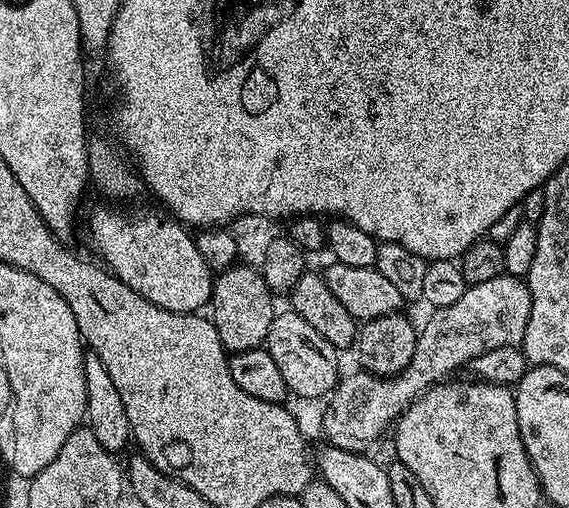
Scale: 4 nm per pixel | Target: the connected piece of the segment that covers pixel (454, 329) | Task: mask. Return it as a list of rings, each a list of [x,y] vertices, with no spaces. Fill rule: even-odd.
[[[503,275],[488,279],[488,283],[469,286],[452,307],[429,314],[426,326],[418,329],[412,359],[399,373],[377,377],[374,373],[357,371],[339,380],[322,417],[325,440],[344,451],[363,452],[367,448],[365,445],[372,444],[386,428],[387,432],[416,398],[457,374],[454,372],[461,365],[462,368],[469,366],[476,355],[484,355],[484,351],[492,351],[492,347],[518,345],[528,327],[531,311],[530,288],[523,278]]]

